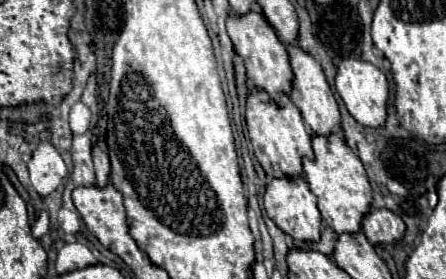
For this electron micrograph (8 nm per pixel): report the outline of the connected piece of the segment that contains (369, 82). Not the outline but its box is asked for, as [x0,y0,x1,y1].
[336,58,390,128]

